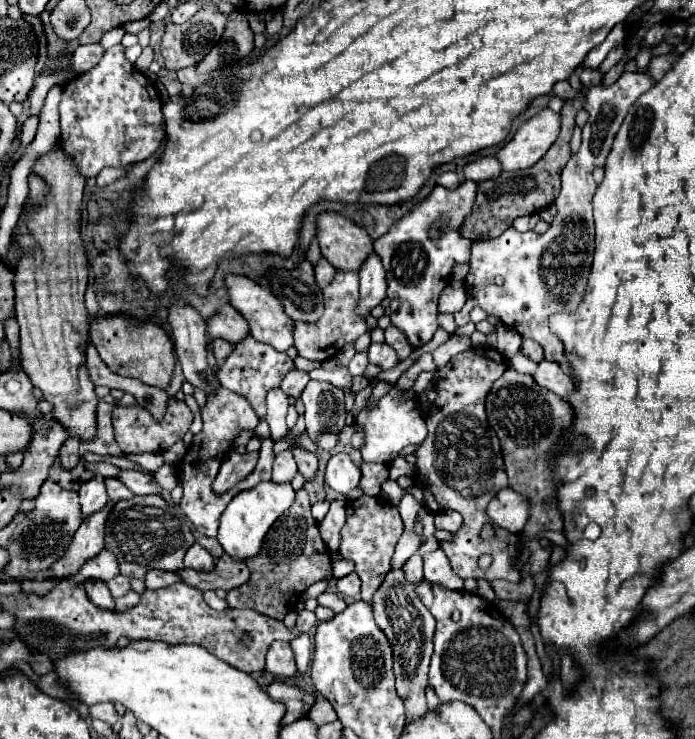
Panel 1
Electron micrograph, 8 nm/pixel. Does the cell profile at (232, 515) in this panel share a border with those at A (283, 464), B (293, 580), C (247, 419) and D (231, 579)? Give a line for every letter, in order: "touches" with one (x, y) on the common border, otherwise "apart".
A: touches (280, 482)
B: touches (271, 526)
C: touches (231, 499)
D: touches (233, 556)

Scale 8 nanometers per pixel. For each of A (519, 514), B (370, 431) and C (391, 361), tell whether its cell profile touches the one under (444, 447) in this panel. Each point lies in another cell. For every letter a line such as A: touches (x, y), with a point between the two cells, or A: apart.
A: touches (489, 502)
B: touches (426, 430)
C: apart

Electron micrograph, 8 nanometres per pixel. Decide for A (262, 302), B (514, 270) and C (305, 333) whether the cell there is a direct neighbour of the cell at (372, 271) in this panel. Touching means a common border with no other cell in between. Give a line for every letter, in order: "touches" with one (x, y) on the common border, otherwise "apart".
A: apart
B: apart
C: touches (359, 296)

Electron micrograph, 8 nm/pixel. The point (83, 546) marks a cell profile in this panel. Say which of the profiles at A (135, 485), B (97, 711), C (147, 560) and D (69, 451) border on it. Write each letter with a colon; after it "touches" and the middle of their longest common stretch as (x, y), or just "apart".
A: apart
B: apart
C: touches (105, 524)
D: apart

